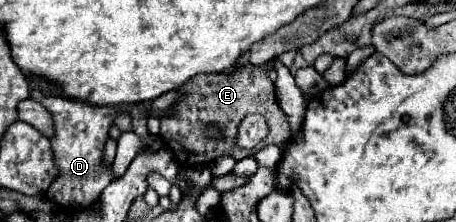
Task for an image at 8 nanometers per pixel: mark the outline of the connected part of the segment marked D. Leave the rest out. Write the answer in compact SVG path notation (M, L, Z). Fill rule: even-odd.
M31 89L29 95L33 101L39 101L53 119L53 163L57 167L57 177L53 179L51 187L47 189L47 197L57 201L59 205L89 205L93 199L101 195L101 191L113 181L113 165L107 167L103 159L105 139L109 135L109 127L117 115L113 107L93 107L89 103L81 103L79 99L69 99L61 95L47 95L41 89Z

